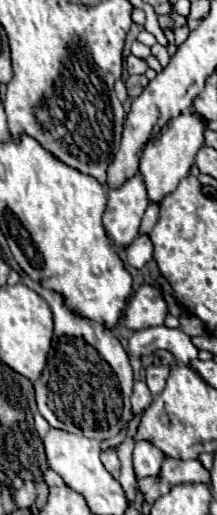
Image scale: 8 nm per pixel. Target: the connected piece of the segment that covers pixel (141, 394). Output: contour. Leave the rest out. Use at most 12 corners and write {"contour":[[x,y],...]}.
{"contour":[[142,380],[134,382],[132,410],[140,414],[152,404],[150,388]]}

